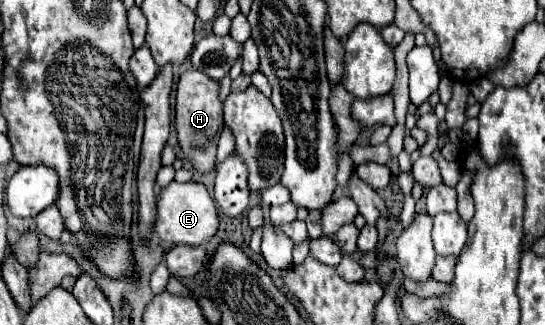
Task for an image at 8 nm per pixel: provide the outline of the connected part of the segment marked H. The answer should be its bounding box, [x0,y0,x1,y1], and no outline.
[175,70,223,174]

